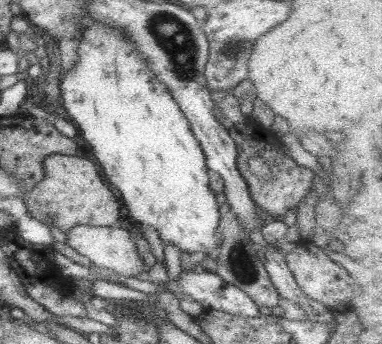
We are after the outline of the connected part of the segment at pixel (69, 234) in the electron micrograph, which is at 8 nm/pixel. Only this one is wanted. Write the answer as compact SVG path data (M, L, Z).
M77 225L66 231L65 243L72 247L79 255L89 259L91 265L101 269L107 269L123 277L140 277L143 260L137 253L134 240L129 239L129 234L123 228L95 227Z

